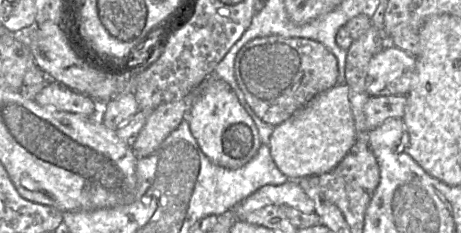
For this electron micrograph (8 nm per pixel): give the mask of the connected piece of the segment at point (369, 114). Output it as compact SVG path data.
M406 95L370 96L364 107L367 129L372 131L388 118L402 119L406 101Z

